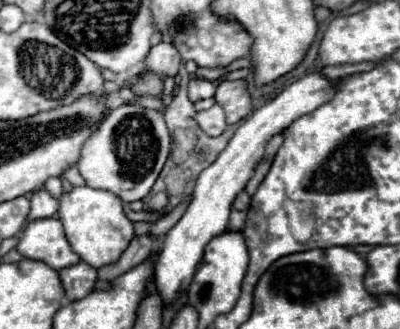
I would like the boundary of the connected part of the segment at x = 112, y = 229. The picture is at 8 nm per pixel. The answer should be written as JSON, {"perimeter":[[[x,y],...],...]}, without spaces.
{"perimeter":[[[78,186],[60,196],[58,218],[64,224],[66,238],[80,258],[92,268],[112,264],[126,250],[130,238],[134,238],[134,224],[124,214],[122,200],[110,190],[96,190],[90,186]]]}

